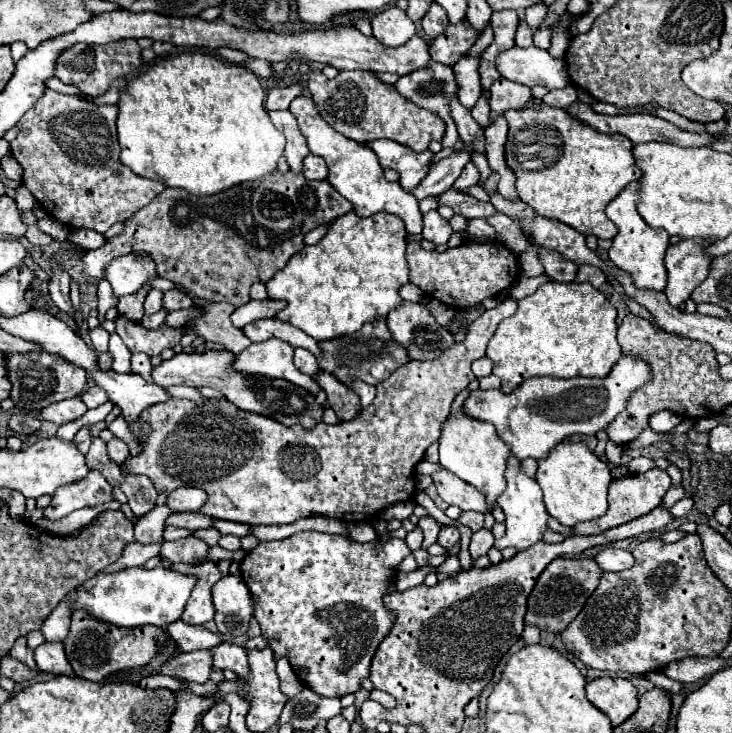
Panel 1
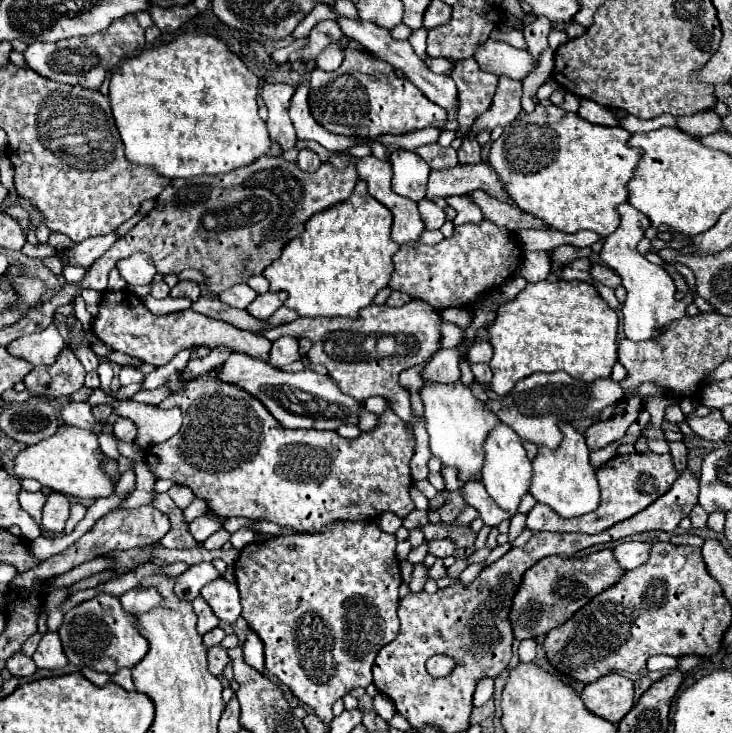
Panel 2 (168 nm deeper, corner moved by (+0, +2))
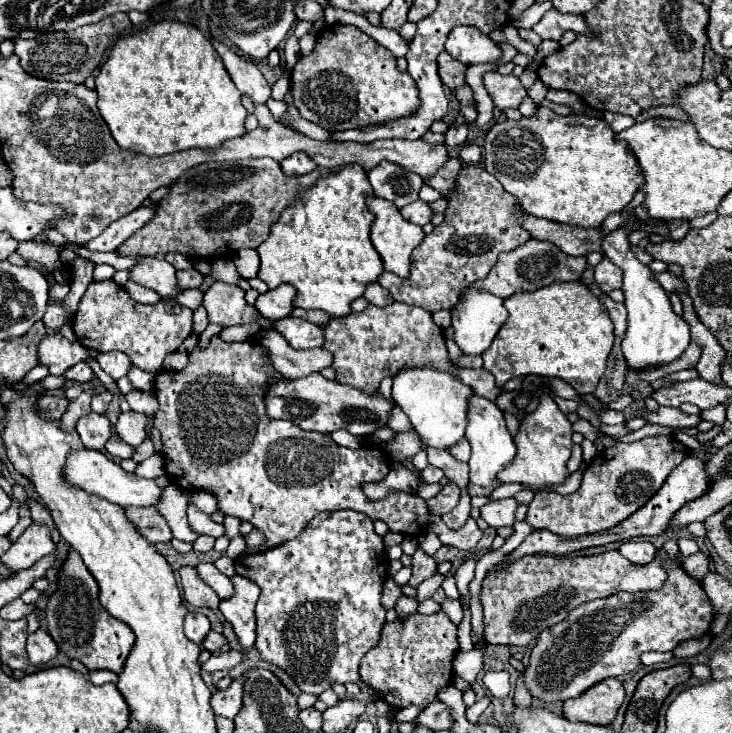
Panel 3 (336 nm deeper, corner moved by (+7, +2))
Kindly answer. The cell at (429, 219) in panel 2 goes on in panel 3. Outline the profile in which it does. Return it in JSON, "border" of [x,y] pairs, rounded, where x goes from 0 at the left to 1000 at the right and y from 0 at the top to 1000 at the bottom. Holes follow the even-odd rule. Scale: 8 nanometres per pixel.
{"border":[[[564,274],[564,277],[553,280],[553,282],[548,282],[545,288],[548,288],[548,293],[551,293],[556,302],[561,302],[561,304],[567,304],[567,307],[575,307],[575,310],[578,310],[581,304],[586,304],[586,302],[589,302],[589,293],[592,293],[589,282],[586,282],[581,274]]]}

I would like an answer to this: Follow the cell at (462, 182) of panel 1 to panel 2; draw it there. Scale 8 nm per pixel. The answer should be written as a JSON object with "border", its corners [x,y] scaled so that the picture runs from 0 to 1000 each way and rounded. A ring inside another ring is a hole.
{"border":[[[637,190],[626,206],[626,220],[631,225],[653,225],[656,217],[656,198],[650,190]]]}

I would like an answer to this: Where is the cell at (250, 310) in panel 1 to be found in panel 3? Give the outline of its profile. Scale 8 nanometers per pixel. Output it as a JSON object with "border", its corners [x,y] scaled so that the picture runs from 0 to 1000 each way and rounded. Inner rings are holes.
{"border":[[[381,389],[378,394],[367,394],[365,400],[354,402],[348,419],[362,435],[389,435],[400,424],[400,408],[406,402],[406,394],[400,389]]]}

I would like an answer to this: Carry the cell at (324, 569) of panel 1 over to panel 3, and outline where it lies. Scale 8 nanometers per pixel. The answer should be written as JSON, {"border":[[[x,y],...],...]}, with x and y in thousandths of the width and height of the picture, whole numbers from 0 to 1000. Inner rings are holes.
{"border":[[[455,697],[455,700],[439,700],[433,705],[428,705],[428,711],[398,738],[373,746],[367,752],[357,752],[357,754],[346,754],[346,757],[335,757],[329,763],[321,765],[321,779],[337,790],[343,790],[346,795],[351,793],[357,812],[351,820],[351,885],[357,891],[357,899],[389,913],[392,918],[398,918],[398,924],[403,926],[403,932],[408,935],[411,943],[417,945],[428,945],[436,948],[444,940],[449,940],[455,932],[474,932],[474,929],[490,929],[490,902],[496,894],[501,894],[504,885],[510,885],[518,872],[520,872],[520,858],[526,850],[526,831],[520,828],[520,806],[523,806],[523,795],[529,790],[529,774],[531,774],[531,763],[526,754],[526,744],[523,735],[510,724],[510,711],[501,703],[493,703],[488,697]]]}

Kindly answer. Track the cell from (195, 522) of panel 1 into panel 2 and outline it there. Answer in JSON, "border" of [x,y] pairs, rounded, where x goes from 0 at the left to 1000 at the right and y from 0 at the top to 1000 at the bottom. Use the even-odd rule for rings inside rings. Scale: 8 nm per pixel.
{"border":[[[205,689],[189,692],[189,694],[156,694],[148,703],[142,703],[139,708],[134,708],[131,716],[117,730],[112,730],[101,744],[96,744],[93,749],[87,749],[79,757],[63,763],[60,768],[55,768],[55,774],[49,774],[49,779],[44,779],[44,787],[71,790],[74,784],[85,784],[85,782],[112,771],[112,768],[134,760],[134,757],[148,757],[150,752],[158,752],[158,749],[197,746],[197,744],[205,744],[210,738],[219,738],[230,724],[232,724],[230,703],[213,697]]]}

